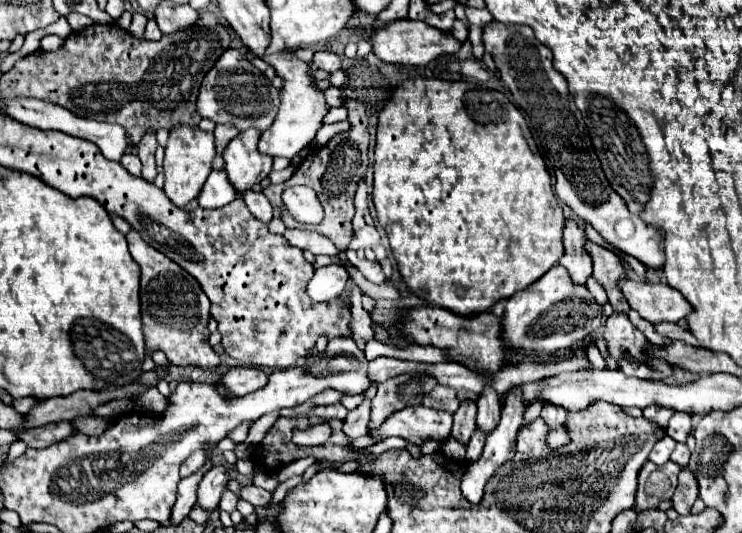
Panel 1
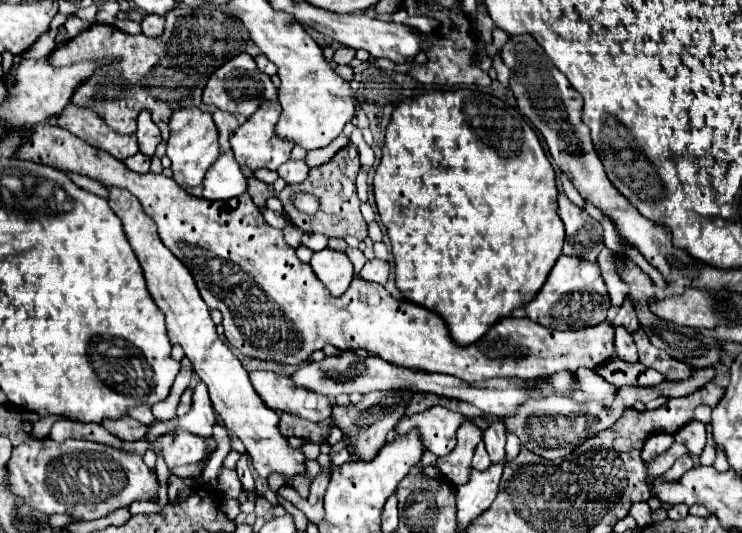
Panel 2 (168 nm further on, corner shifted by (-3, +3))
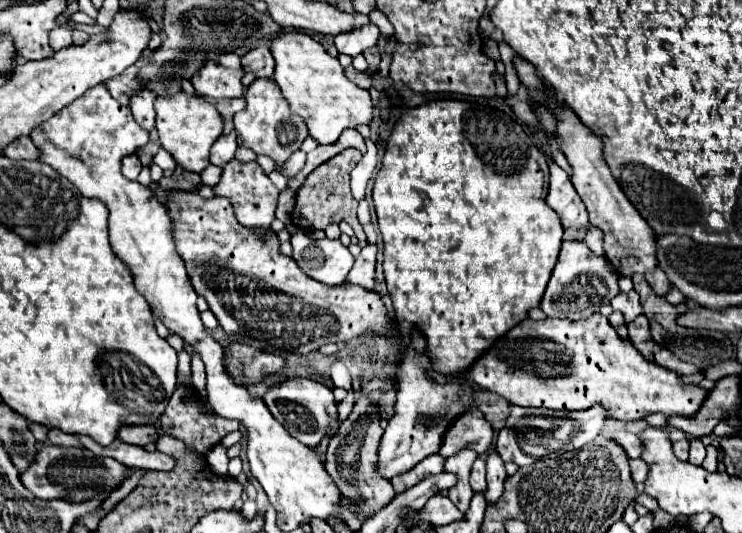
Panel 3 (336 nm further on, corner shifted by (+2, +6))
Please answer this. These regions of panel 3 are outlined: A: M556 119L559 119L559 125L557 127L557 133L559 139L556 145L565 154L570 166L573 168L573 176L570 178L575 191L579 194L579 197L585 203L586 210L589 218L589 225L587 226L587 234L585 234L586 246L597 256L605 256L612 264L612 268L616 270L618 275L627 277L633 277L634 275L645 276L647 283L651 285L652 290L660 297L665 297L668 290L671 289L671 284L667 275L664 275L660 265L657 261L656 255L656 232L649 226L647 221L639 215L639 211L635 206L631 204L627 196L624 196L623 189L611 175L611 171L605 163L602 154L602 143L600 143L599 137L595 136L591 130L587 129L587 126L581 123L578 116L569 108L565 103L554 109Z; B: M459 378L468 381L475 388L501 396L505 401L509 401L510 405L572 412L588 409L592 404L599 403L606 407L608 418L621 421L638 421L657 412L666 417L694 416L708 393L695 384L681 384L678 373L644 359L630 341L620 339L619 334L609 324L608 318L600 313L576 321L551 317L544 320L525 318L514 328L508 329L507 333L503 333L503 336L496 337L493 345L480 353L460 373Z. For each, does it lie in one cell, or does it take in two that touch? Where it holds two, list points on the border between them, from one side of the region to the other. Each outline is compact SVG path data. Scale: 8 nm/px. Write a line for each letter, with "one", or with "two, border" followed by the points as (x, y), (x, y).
A: two, border (590, 224), (602, 231), (604, 255)
B: one

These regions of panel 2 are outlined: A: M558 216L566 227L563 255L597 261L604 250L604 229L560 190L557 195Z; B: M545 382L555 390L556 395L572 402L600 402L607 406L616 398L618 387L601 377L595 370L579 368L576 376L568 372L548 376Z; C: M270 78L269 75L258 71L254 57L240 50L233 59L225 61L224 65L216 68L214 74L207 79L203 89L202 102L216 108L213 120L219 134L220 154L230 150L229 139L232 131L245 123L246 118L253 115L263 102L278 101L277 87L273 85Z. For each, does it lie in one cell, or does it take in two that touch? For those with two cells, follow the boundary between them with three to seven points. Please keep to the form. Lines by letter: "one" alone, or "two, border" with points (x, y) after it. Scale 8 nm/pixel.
A: one
B: one
C: two, border (216, 109), (228, 110), (231, 113), (241, 113), (246, 117)

